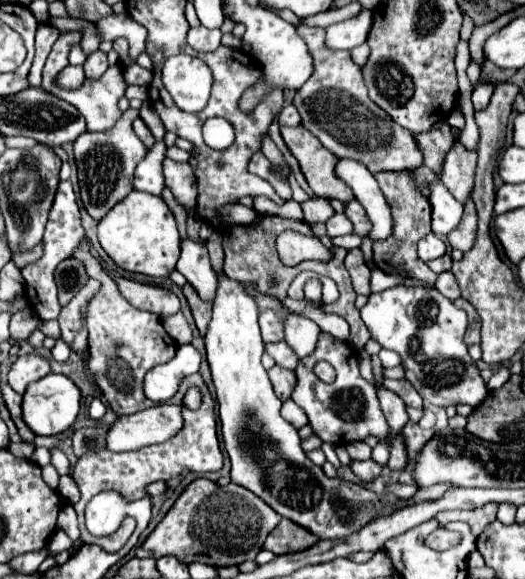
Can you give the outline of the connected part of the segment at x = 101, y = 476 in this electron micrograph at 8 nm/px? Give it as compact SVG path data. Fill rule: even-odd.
M192 375L192 377L184 379L184 381L182 381L182 387L178 389L178 393L176 393L168 403L180 405L180 407L182 407L182 415L184 415L184 429L182 429L176 437L168 439L166 443L144 447L144 449L138 449L138 451L126 451L126 453L112 453L112 451L108 451L108 449L86 451L86 453L78 459L78 463L76 463L74 471L72 471L72 479L76 481L76 485L78 485L80 493L82 493L80 501L74 505L76 515L78 515L78 527L80 527L80 533L82 533L82 535L80 535L82 543L94 543L94 545L100 545L104 551L112 553L112 551L118 551L118 549L124 545L124 541L128 541L128 537L130 537L132 531L134 531L134 525L130 523L132 519L126 517L121 523L120 529L118 529L114 535L108 535L108 537L94 537L94 535L90 535L90 533L86 531L86 527L84 527L84 507L86 507L86 503L88 503L94 495L98 495L98 493L102 493L102 491L116 491L116 493L122 495L124 499L134 501L134 499L140 499L140 497L146 495L144 487L146 487L148 483L158 481L158 479L170 479L170 477L178 475L178 473L182 471L180 465L184 465L184 469L188 469L188 471L218 471L218 469L222 469L222 465L224 465L224 455L222 455L220 443L218 443L215 415L216 401L210 397L208 387L204 385L202 377L200 377L200 375ZM192 385L196 385L196 387L200 389L200 393L202 393L202 405L200 405L200 409L196 409L196 411L188 409L188 407L182 403L186 391L188 391Z

